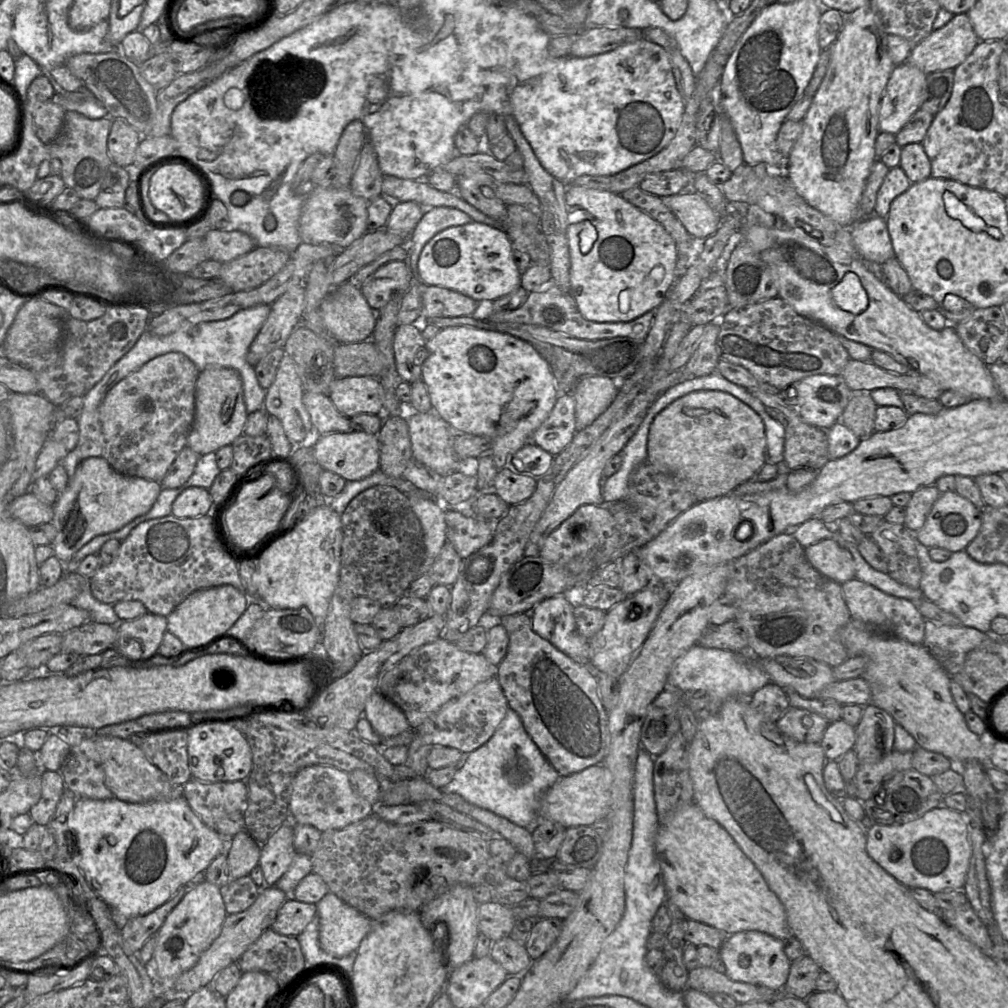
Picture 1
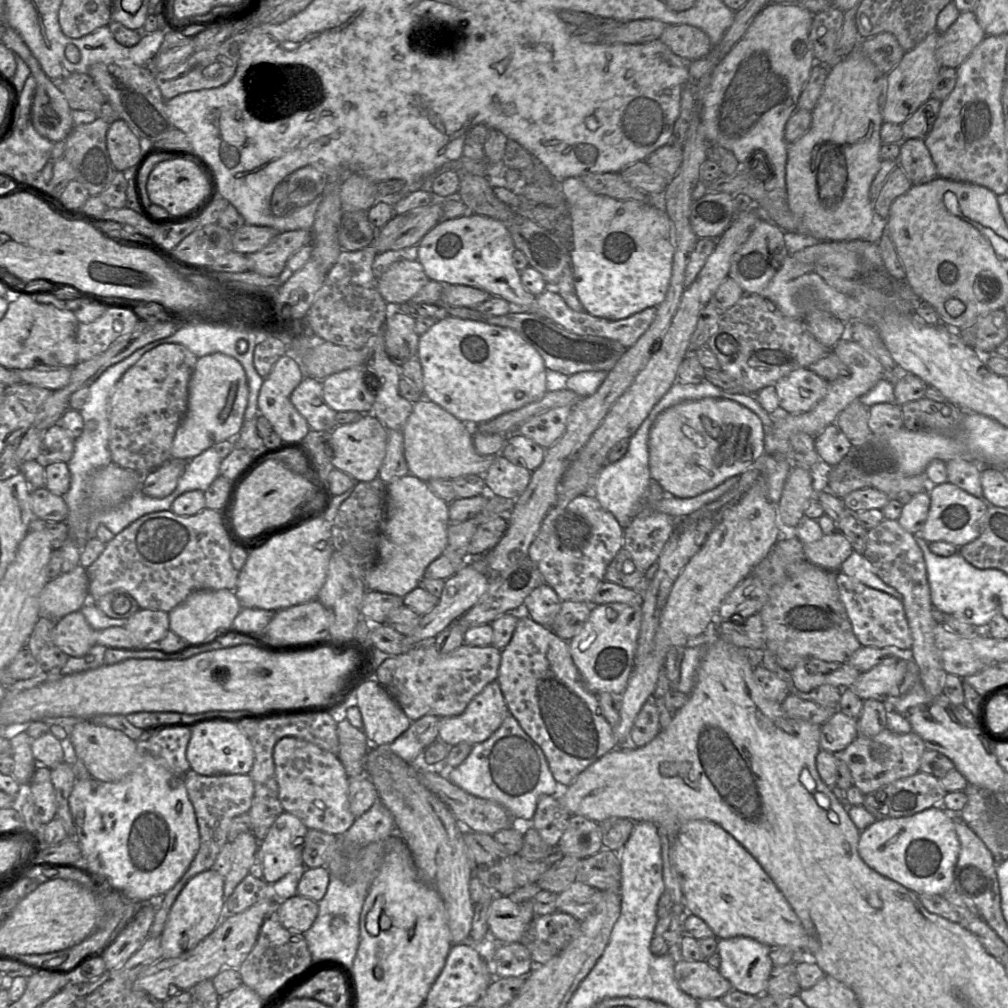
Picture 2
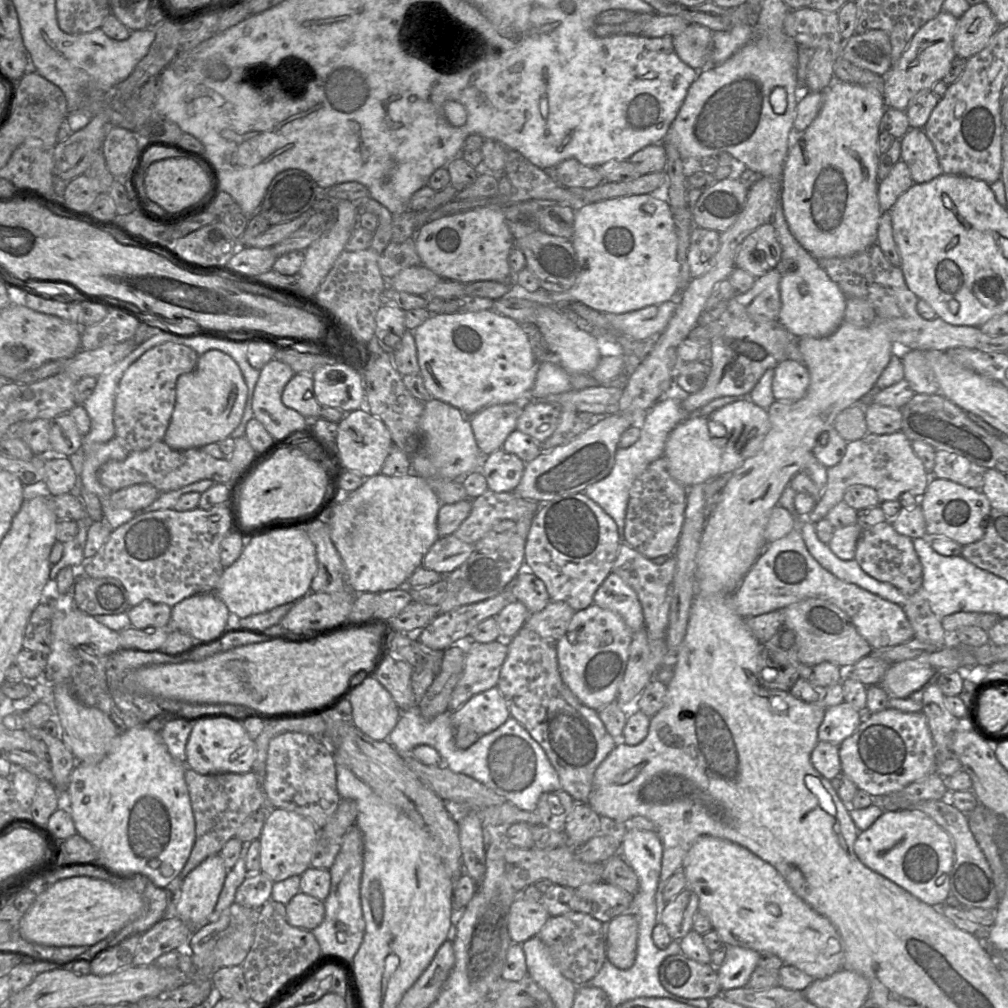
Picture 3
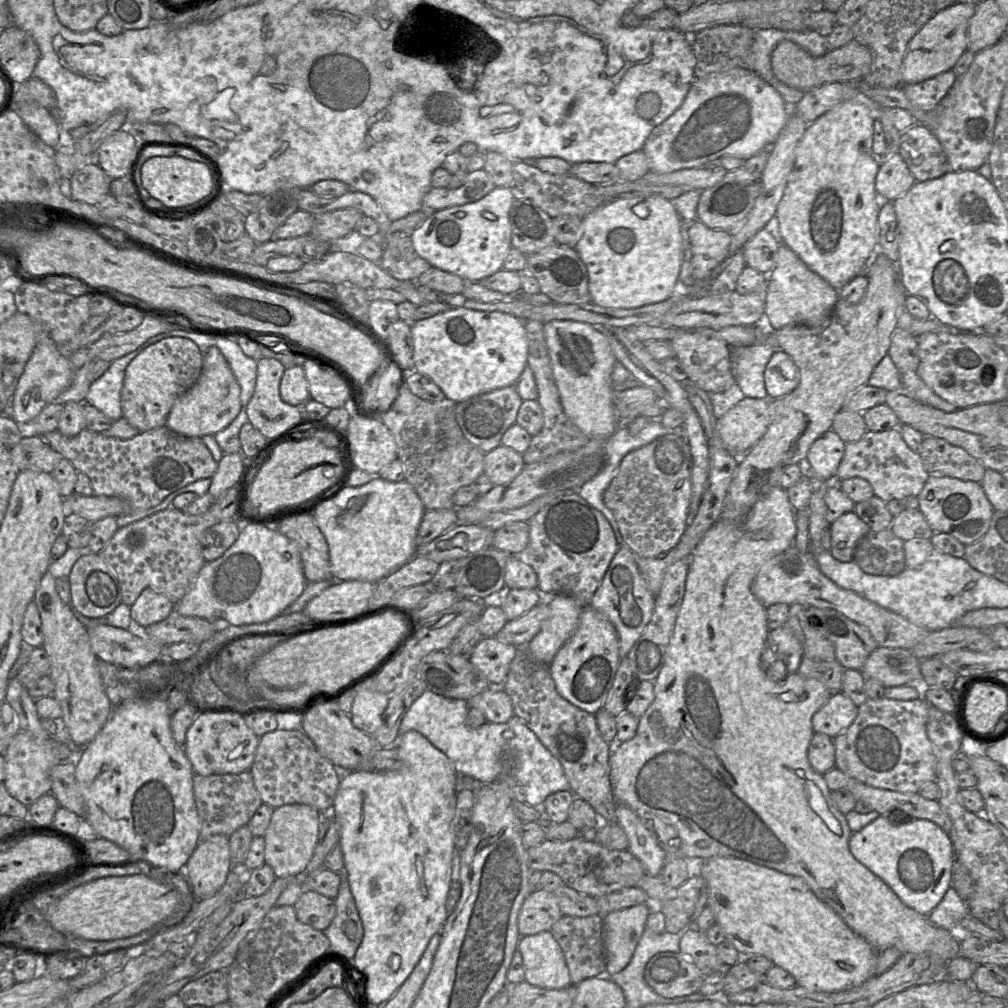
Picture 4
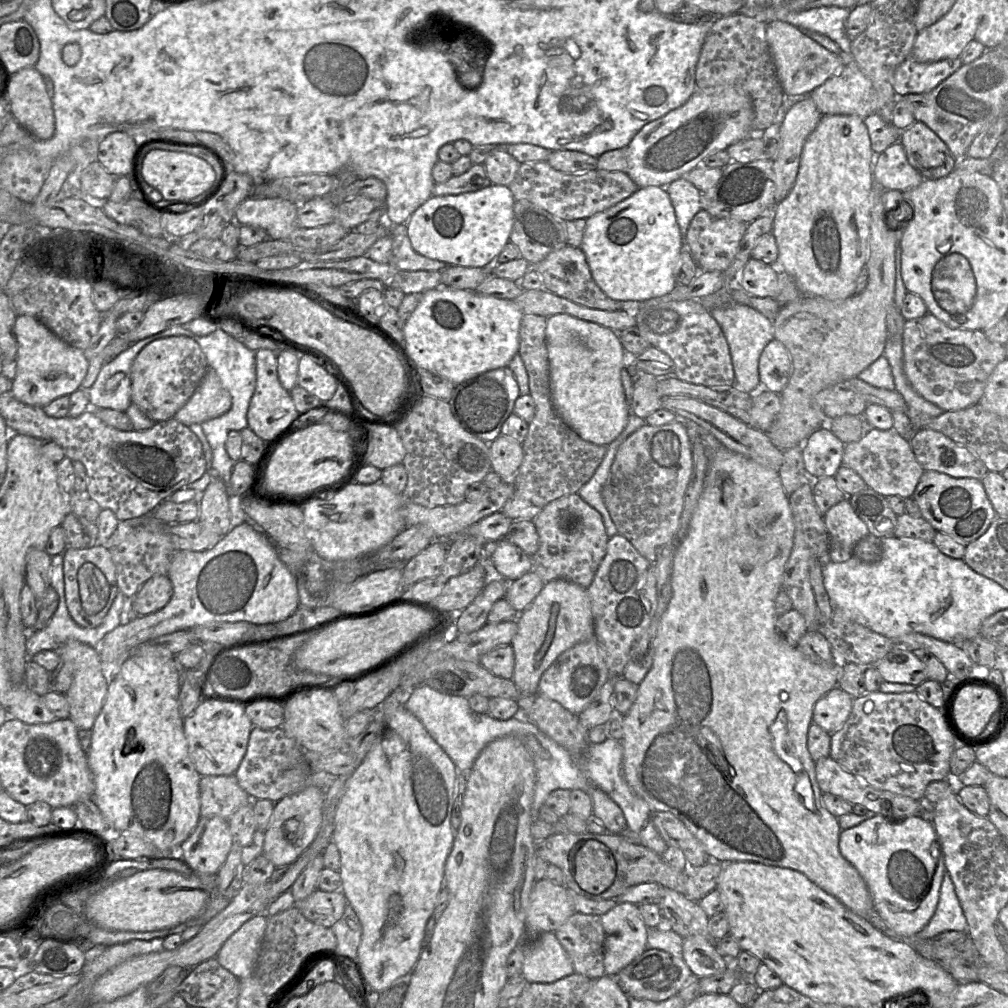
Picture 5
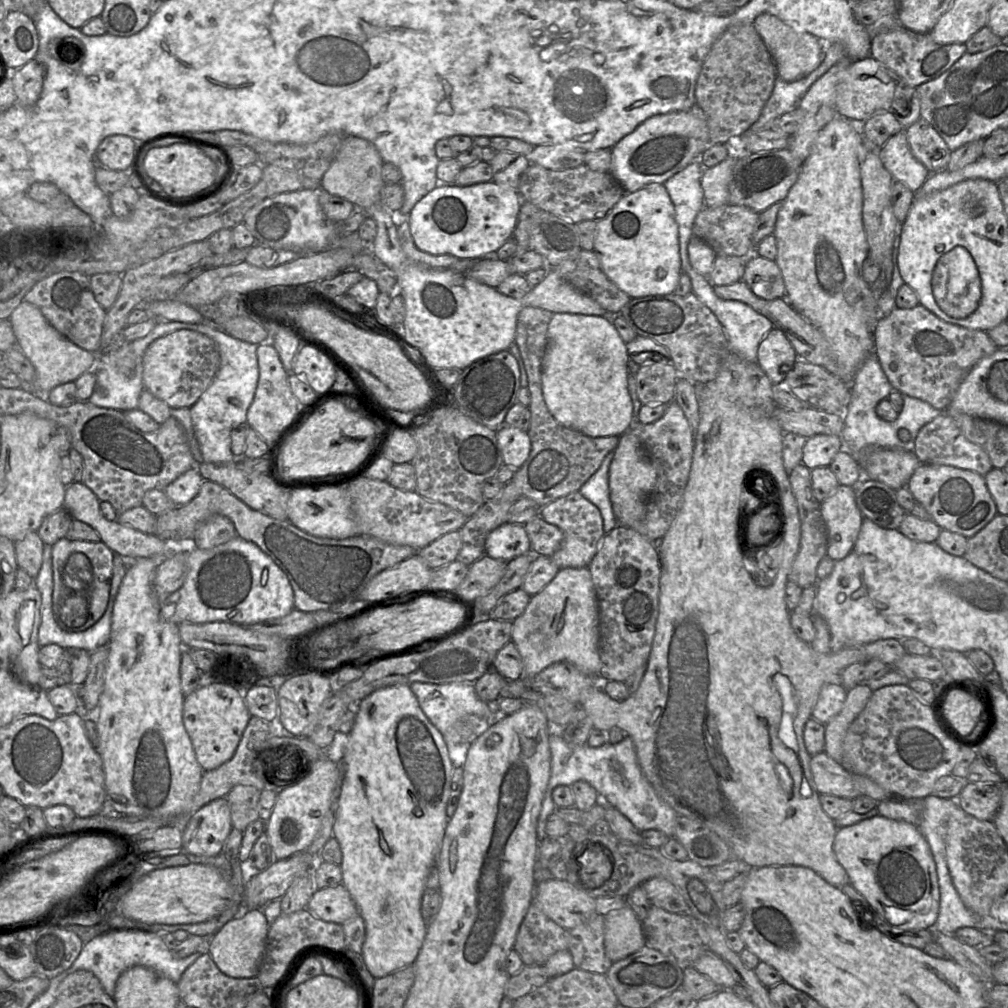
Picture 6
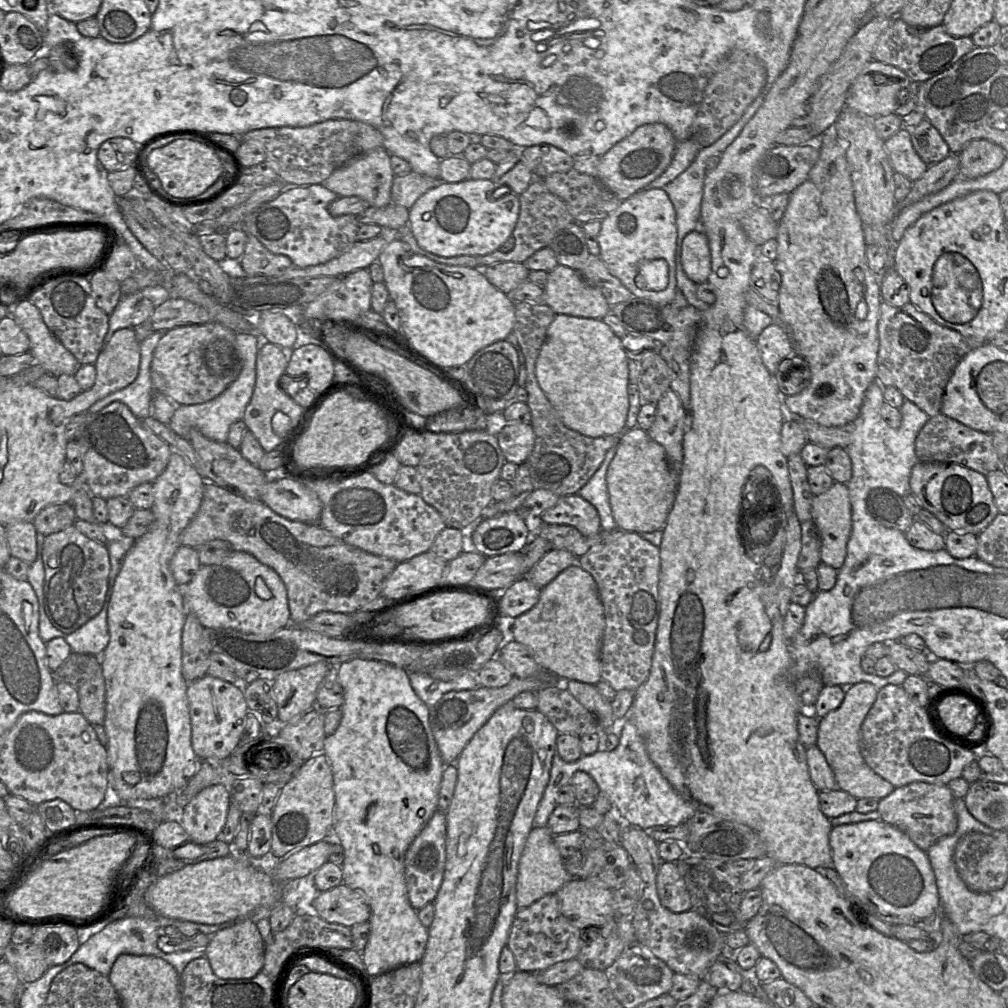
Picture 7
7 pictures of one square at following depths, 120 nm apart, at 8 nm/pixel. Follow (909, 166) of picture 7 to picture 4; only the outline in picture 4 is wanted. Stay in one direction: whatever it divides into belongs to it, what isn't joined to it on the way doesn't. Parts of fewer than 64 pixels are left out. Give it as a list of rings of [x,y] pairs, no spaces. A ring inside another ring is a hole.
[[[896,152],[880,164],[875,188],[880,199],[894,201],[916,182],[902,156]]]

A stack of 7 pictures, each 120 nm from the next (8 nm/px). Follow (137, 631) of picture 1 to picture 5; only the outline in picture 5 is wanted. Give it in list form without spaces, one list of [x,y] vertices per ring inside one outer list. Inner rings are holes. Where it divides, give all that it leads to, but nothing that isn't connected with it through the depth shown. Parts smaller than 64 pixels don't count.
[[[154,575],[148,579],[131,600],[129,607],[137,616],[162,609],[171,599],[173,585],[168,575]]]

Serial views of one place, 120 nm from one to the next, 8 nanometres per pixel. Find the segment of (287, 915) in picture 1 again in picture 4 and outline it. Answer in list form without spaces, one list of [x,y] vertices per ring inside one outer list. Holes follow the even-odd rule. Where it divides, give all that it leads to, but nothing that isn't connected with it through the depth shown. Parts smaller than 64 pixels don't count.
[[[305,888],[293,905],[297,919],[319,931],[325,930],[336,914],[335,900]]]

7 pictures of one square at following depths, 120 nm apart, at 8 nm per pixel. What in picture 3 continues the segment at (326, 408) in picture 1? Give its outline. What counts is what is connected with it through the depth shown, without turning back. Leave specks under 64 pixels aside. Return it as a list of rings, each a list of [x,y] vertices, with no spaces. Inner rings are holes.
[[[295,374],[285,386],[281,400],[305,418],[320,418],[322,406],[314,395],[312,374]]]

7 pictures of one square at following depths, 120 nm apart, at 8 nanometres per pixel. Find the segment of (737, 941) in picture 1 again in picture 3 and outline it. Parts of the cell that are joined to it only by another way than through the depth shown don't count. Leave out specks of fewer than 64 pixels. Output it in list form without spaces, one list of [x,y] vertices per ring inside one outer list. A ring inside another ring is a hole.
[[[727,946],[723,964],[716,969],[722,991],[747,986],[749,978],[758,966],[758,952],[737,946]]]

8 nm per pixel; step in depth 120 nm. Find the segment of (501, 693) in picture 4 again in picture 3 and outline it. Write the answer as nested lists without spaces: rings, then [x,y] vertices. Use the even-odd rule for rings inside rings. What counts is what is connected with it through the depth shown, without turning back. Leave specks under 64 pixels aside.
[[[497,687],[470,698],[452,713],[455,728],[470,726],[479,736],[492,732],[511,717],[506,701]]]

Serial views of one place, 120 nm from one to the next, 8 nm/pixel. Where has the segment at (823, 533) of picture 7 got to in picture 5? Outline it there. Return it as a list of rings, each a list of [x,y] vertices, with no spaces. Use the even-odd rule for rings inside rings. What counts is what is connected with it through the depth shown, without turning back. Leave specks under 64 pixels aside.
[[[845,498],[824,515],[830,537],[830,557],[835,563],[848,561],[855,545],[869,534],[867,525],[856,515],[849,498]]]

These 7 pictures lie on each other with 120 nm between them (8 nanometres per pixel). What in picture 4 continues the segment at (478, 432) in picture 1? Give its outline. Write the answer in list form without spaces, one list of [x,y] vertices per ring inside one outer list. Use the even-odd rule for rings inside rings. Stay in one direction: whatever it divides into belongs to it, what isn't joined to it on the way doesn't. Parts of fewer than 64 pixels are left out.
[[[453,307],[411,325],[414,369],[429,376],[453,402],[515,386],[527,366],[524,321],[503,312]]]

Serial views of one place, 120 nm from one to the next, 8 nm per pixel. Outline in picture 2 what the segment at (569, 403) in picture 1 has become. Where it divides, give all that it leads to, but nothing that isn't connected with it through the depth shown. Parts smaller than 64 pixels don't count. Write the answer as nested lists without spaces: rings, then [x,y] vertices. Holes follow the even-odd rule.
[[[560,407],[526,421],[518,434],[549,449],[565,433],[571,407]]]

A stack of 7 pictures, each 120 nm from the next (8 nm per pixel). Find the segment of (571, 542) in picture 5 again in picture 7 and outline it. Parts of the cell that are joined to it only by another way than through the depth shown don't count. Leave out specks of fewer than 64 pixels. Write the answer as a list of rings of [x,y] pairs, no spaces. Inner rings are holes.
[[[578,494],[561,497],[555,506],[541,514],[538,523],[570,525],[588,538],[601,533],[598,511]]]

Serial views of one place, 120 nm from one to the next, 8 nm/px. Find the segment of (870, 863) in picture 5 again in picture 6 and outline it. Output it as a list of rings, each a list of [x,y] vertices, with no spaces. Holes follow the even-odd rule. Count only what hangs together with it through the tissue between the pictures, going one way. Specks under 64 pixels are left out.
[[[877,815],[837,829],[833,849],[849,876],[850,884],[883,920],[904,930],[932,931],[939,914],[940,891],[931,848],[918,826]]]

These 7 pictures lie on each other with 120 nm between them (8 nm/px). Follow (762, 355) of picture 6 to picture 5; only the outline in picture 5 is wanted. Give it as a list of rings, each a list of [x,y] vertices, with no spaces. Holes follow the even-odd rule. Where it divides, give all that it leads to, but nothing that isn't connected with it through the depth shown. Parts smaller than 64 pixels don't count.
[[[771,340],[763,349],[758,364],[761,388],[781,394],[787,385],[792,362],[786,347],[778,340]]]

